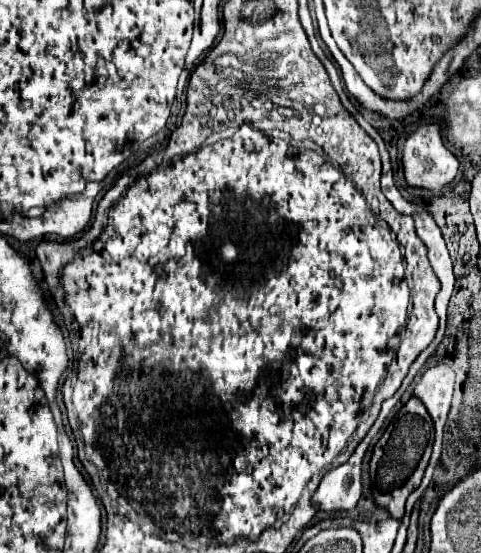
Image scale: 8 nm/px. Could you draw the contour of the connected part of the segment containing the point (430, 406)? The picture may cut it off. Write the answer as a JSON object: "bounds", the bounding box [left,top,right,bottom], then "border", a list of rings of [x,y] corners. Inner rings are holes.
{"bounds":[413,364,455,472],"border":[[[437,364],[427,368],[427,372],[423,374],[421,382],[415,386],[413,392],[425,404],[435,424],[435,446],[433,446],[433,456],[429,460],[431,472],[441,456],[441,440],[443,440],[443,428],[447,422],[449,406],[451,406],[453,384],[455,384],[455,372],[445,364]]]}

